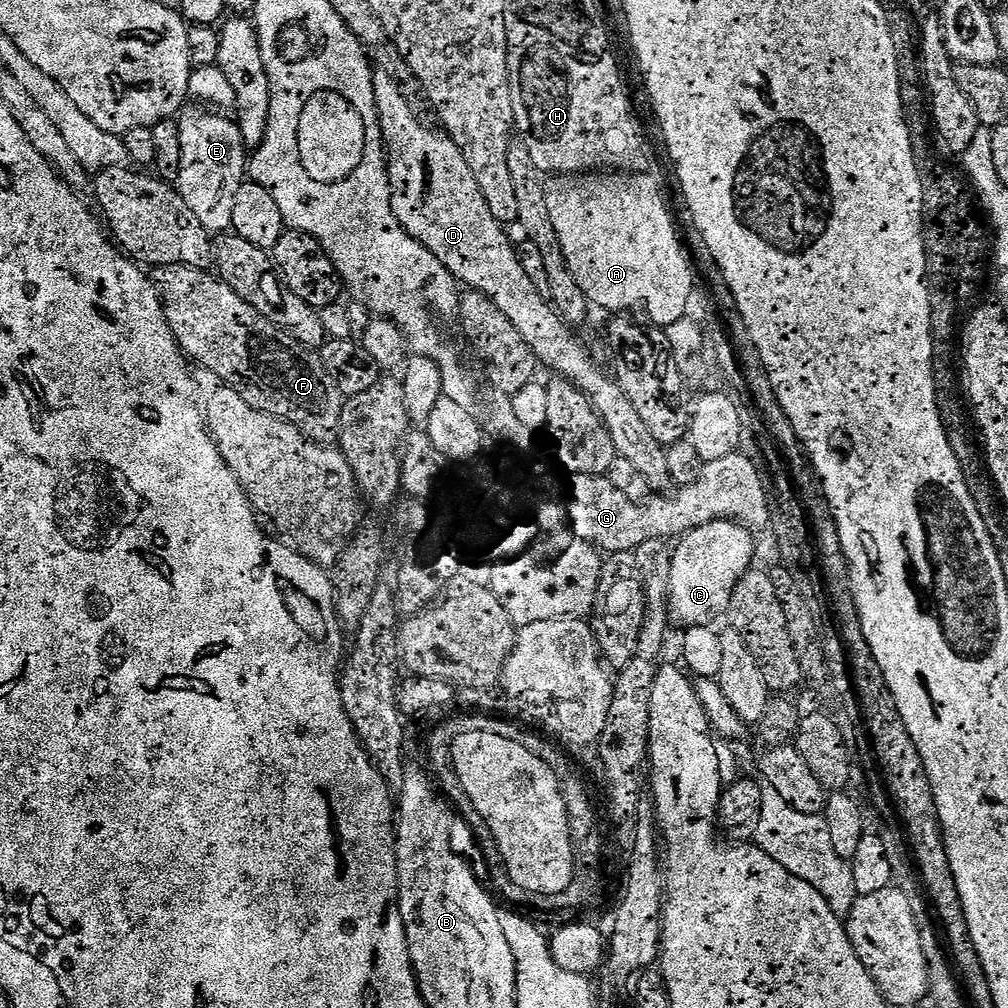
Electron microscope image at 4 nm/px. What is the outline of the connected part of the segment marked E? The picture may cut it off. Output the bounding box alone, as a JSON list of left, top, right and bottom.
[176,117,248,234]

